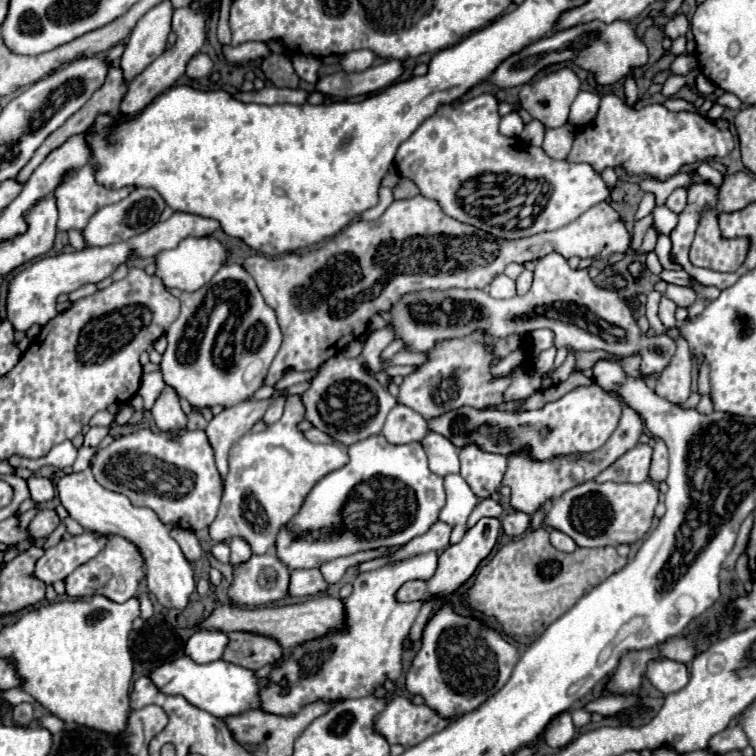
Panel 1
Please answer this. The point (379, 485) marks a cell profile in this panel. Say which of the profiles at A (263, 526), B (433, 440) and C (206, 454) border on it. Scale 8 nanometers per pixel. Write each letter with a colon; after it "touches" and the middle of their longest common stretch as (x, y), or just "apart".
A: touches (308, 493)
B: touches (428, 461)
C: apart

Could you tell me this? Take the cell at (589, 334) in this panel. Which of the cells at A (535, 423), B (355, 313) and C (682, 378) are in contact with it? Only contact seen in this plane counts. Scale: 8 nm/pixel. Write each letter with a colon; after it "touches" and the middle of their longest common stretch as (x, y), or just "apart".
A: apart
B: touches (436, 290)
C: touches (671, 356)

